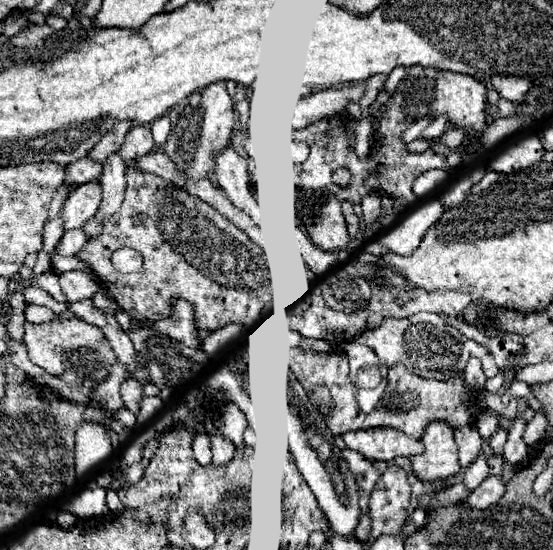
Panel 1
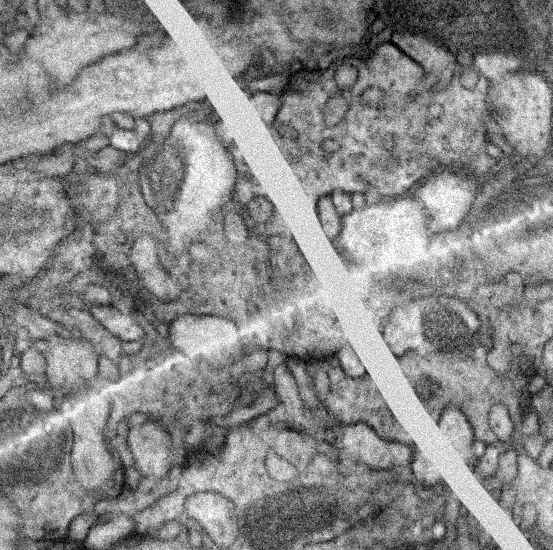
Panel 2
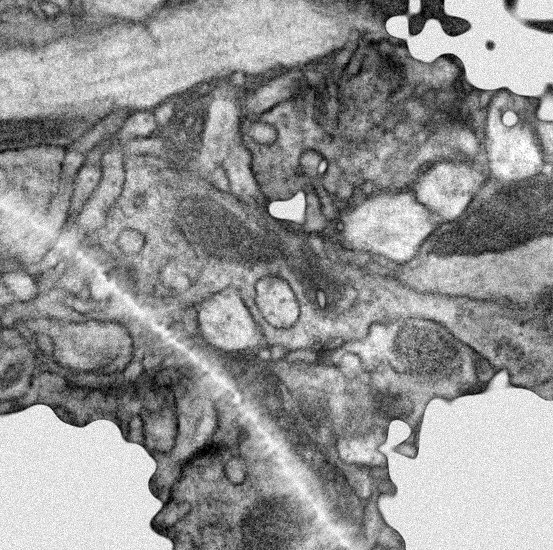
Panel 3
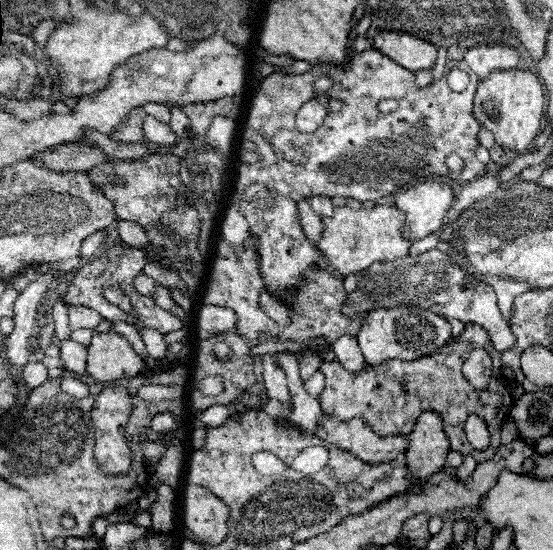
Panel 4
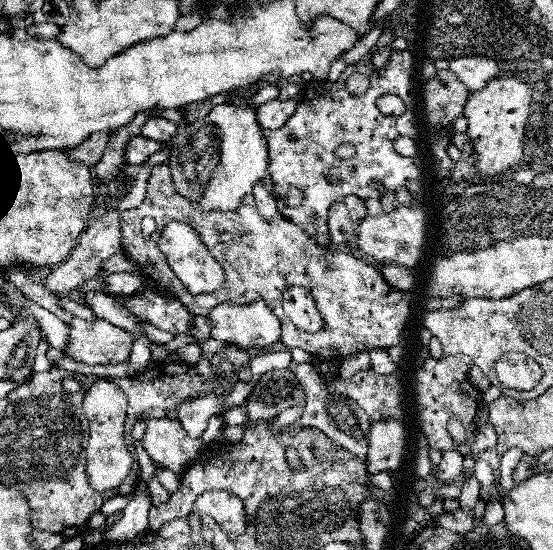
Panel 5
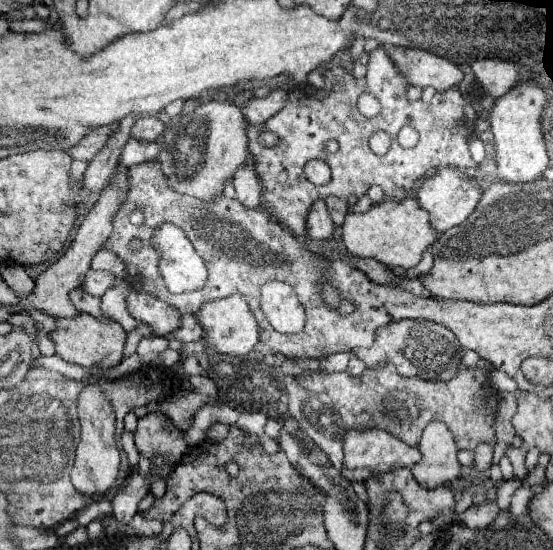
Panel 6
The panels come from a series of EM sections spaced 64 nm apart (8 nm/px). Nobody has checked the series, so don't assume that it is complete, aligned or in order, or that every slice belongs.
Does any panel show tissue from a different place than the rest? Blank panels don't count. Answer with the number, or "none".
none

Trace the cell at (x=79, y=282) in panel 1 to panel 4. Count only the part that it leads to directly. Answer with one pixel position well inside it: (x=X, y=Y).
(x=144, y=285)

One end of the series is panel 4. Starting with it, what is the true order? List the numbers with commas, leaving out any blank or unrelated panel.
4, 2, 5, 6, 3, 1

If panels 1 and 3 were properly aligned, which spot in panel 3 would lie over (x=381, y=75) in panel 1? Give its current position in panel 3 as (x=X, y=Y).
(x=346, y=52)

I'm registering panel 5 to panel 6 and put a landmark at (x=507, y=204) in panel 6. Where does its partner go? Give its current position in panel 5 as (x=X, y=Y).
(x=474, y=203)

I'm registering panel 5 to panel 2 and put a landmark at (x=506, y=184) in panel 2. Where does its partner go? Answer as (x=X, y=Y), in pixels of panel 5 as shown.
(x=467, y=190)

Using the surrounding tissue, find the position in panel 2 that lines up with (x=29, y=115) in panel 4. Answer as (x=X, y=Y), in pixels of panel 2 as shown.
(x=0, y=124)

